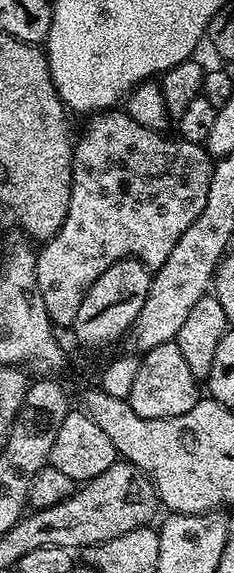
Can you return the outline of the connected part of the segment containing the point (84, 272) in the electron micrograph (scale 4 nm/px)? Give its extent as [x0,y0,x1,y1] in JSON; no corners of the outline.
[36,109,214,327]

